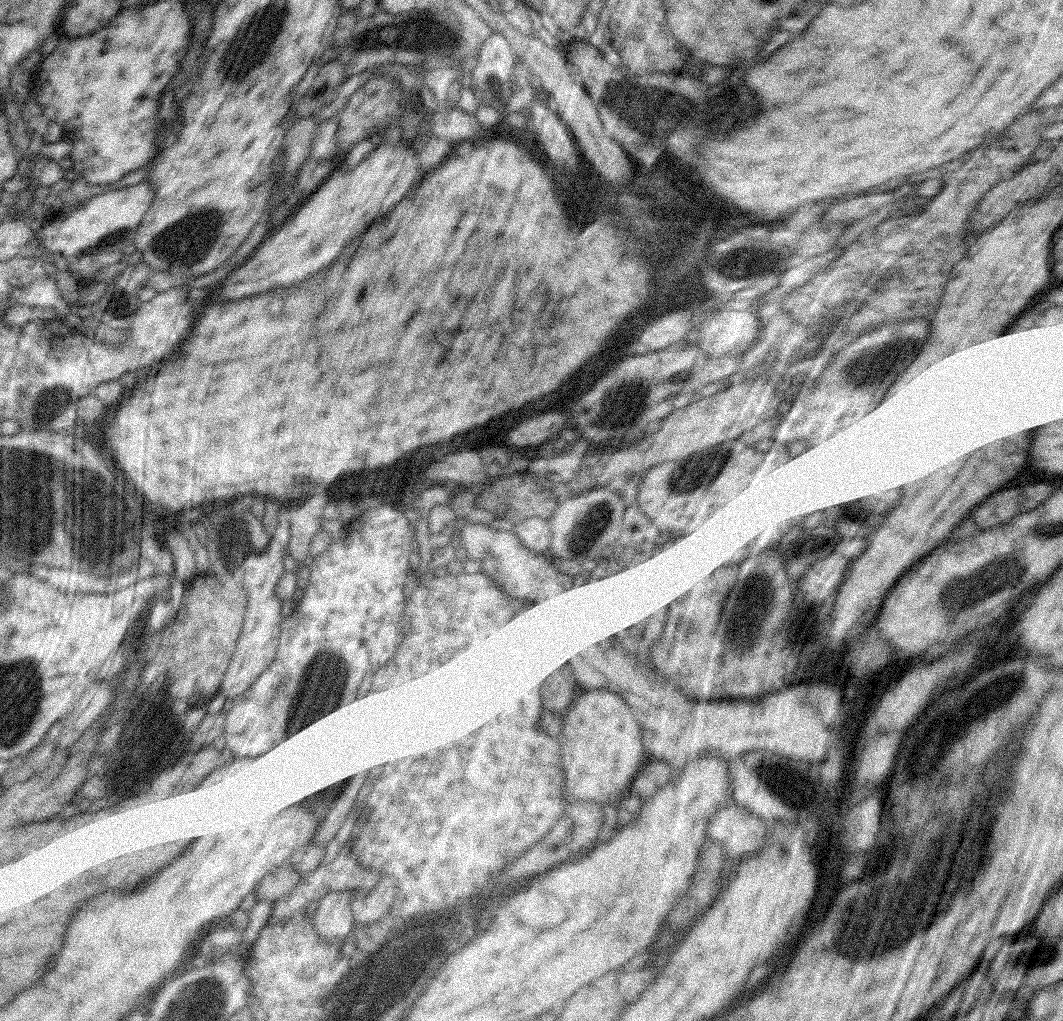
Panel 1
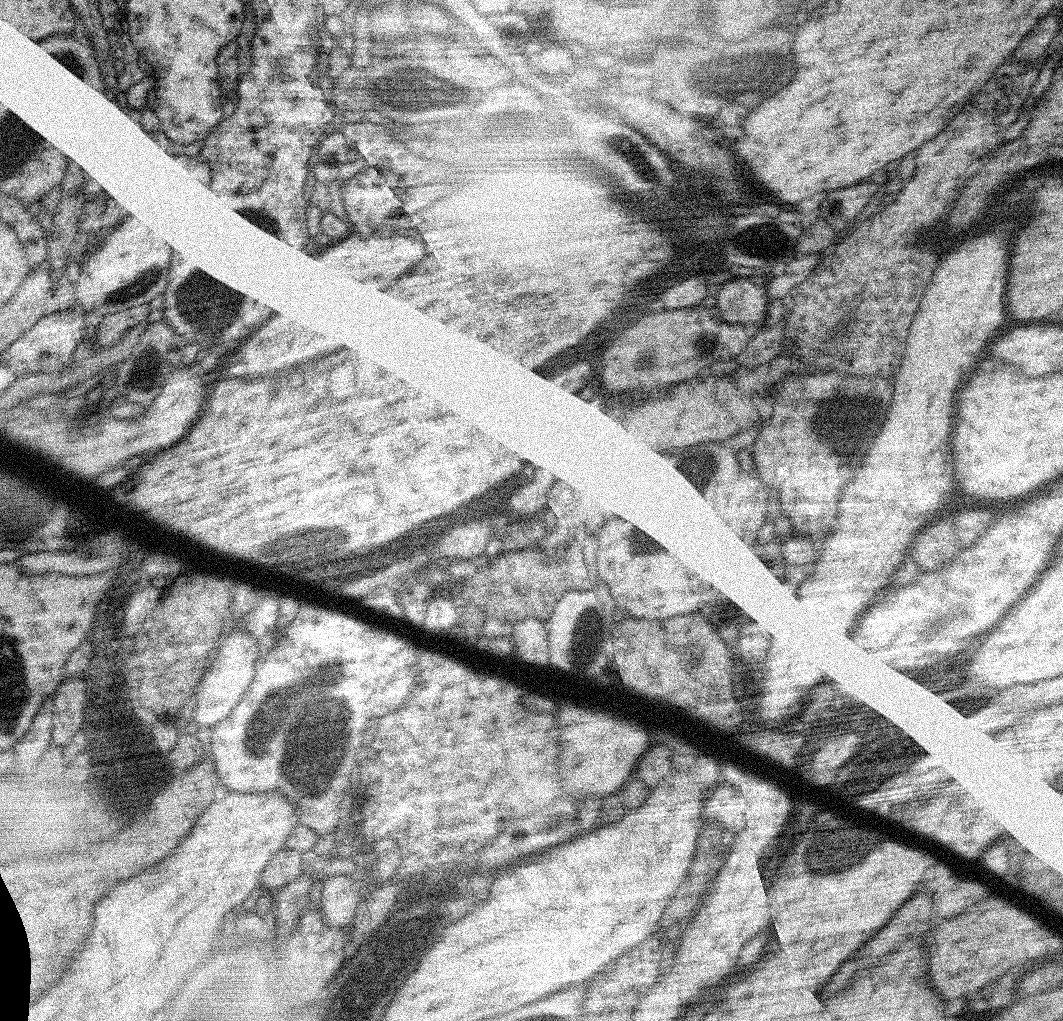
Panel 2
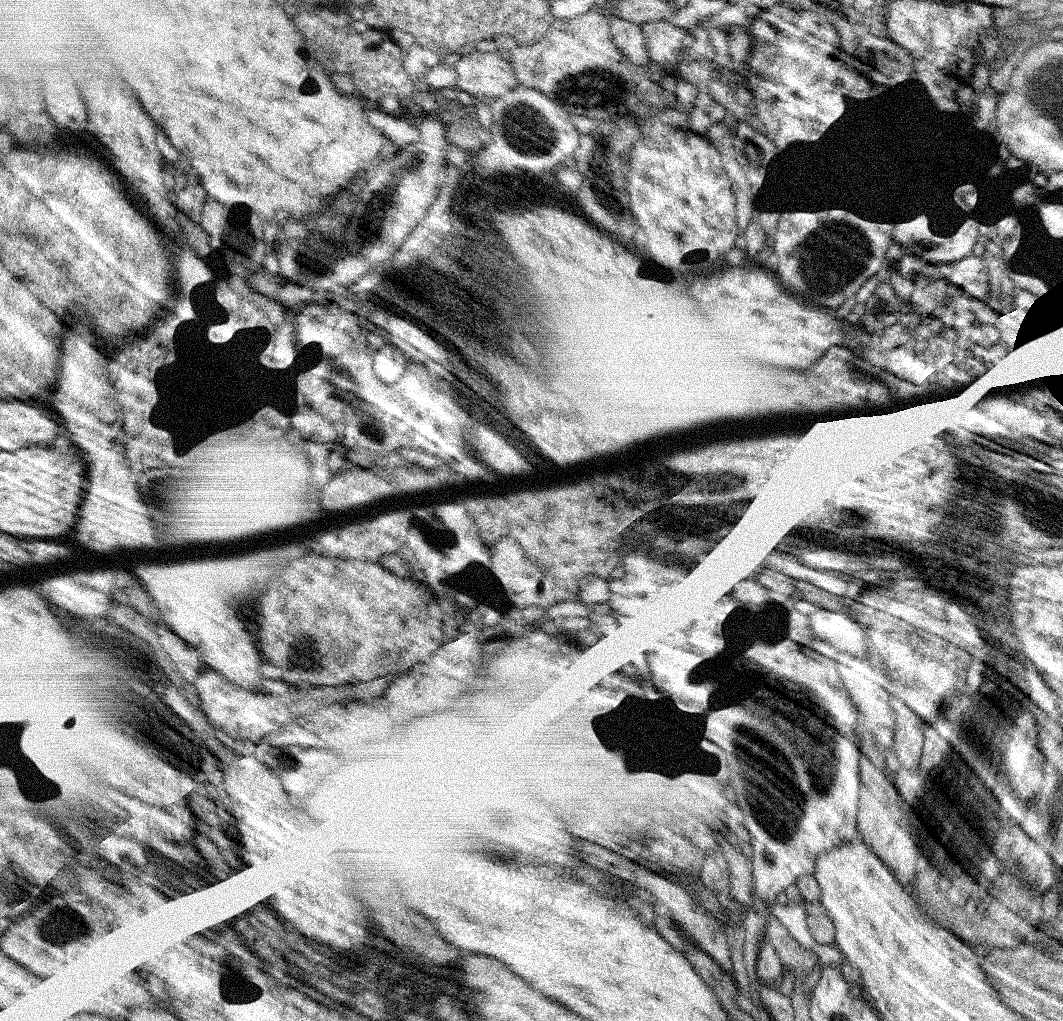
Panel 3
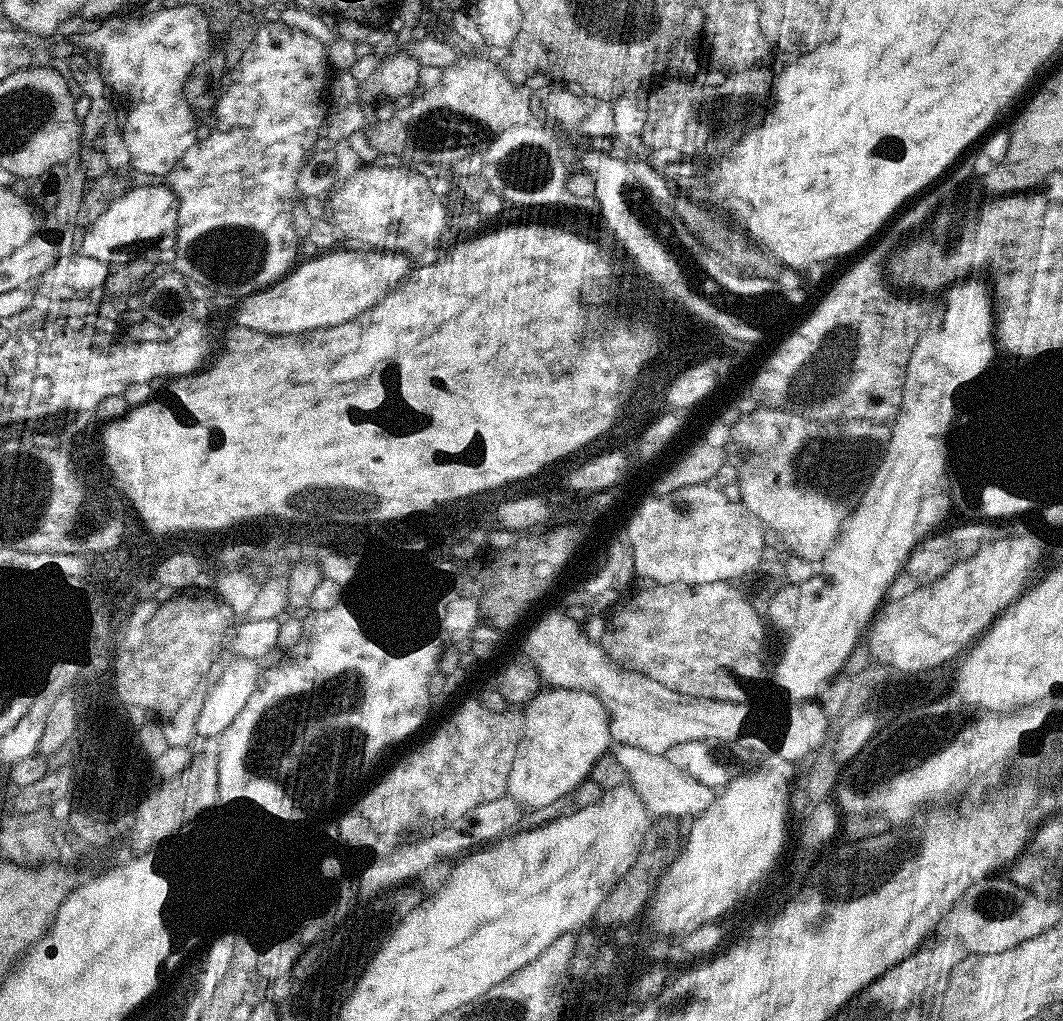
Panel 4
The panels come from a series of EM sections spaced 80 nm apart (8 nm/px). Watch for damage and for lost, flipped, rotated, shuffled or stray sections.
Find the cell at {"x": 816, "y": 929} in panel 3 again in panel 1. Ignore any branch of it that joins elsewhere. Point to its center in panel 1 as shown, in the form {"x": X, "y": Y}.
{"x": 280, "y": 882}

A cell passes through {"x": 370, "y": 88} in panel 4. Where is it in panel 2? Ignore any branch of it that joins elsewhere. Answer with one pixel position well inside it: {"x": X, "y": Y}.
{"x": 390, "y": 23}

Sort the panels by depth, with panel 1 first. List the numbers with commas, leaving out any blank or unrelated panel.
1, 2, 4, 3

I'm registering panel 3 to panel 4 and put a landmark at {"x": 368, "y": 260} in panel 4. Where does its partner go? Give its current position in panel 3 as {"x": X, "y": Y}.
{"x": 709, "y": 273}

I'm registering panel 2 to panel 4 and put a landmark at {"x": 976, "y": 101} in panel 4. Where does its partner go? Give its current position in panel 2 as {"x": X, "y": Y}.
{"x": 977, "y": 51}

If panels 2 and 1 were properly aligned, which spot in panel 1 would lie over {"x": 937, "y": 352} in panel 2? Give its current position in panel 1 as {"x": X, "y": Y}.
{"x": 978, "y": 303}

